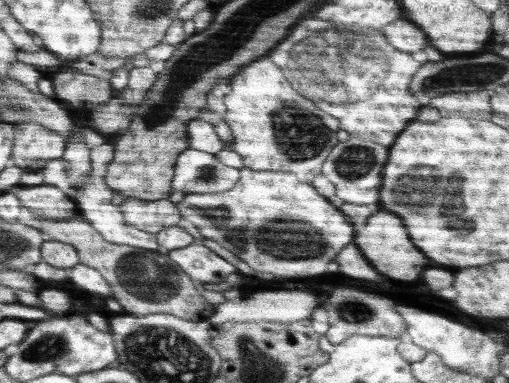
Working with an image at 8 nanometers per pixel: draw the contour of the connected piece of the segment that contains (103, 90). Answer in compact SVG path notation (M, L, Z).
M63 72L49 74L57 96L63 104L74 111L77 106L85 104L101 104L114 96L110 81L83 74L82 72Z

